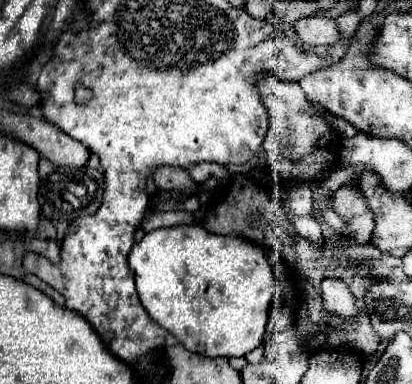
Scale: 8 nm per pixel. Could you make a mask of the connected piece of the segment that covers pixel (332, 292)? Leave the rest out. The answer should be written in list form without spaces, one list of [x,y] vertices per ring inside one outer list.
[[[322,279],[320,289],[322,289],[320,293],[322,305],[332,317],[340,317],[346,323],[352,323],[352,319],[360,317],[360,309],[356,307],[356,297],[342,279]]]

